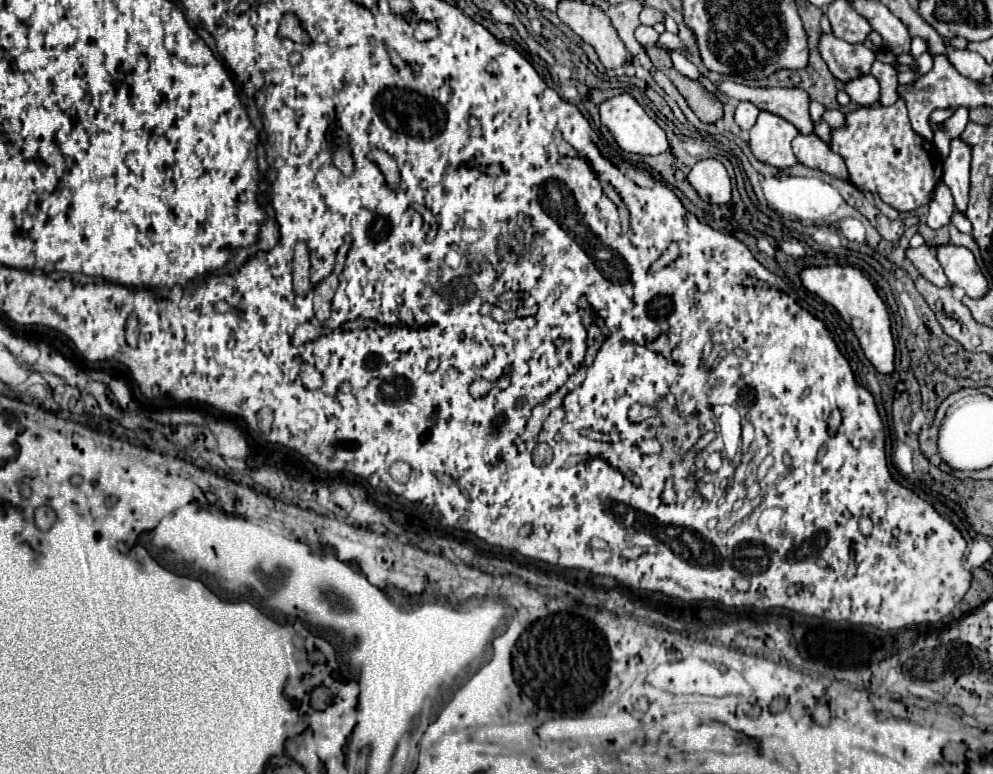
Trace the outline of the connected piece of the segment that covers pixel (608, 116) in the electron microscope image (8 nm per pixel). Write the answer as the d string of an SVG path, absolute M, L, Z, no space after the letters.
M628 93L616 95L600 105L600 121L602 125L610 131L610 135L616 139L622 151L626 153L636 153L636 155L660 155L668 149L666 133L660 129L660 125L648 117L648 113L638 105L634 97Z

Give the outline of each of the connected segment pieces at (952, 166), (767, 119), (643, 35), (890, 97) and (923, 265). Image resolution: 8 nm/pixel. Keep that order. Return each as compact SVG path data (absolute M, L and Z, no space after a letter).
M954 139L950 145L950 155L944 159L944 177L942 181L952 191L956 209L960 213L968 207L968 187L970 187L970 147L960 139Z
M762 111L756 125L750 129L750 149L754 157L776 169L794 167L796 155L792 153L790 141L798 135L796 127L786 119Z
M638 25L636 31L634 31L634 37L640 45L652 45L658 41L658 33L654 31L654 27L648 27L648 25Z
M876 61L870 69L870 75L876 77L880 83L880 105L894 105L898 99L898 95L896 95L898 71L892 65Z
M926 245L916 247L916 249L908 247L906 249L906 257L912 261L912 265L920 271L920 275L924 279L928 279L930 283L934 283L936 287L948 285L948 279L946 279L944 271L942 271L942 267L940 267L940 263L936 259L936 251L934 249L930 249Z

